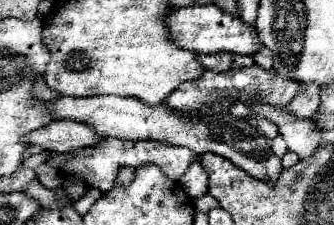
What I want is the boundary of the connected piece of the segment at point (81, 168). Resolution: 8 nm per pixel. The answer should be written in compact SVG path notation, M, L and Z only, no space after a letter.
M108 136L100 140L96 146L88 146L82 150L74 150L70 154L52 154L52 162L48 162L52 168L56 168L62 176L64 174L76 174L82 178L90 188L98 188L102 192L110 190L114 186L114 178L118 174L118 168L122 166L144 166L144 164L156 164L170 180L178 180L190 166L190 162L196 158L196 154L188 148L178 148L170 146L164 142L154 142L154 140L144 140L135 142L132 140L122 140L120 138Z

